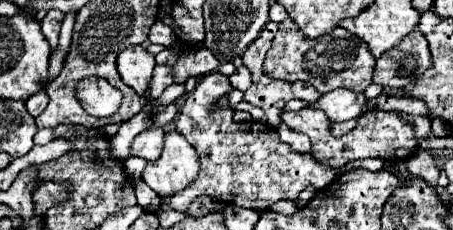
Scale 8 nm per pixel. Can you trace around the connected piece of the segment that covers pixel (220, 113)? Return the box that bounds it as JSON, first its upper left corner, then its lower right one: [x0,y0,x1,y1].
[170,71,344,211]

